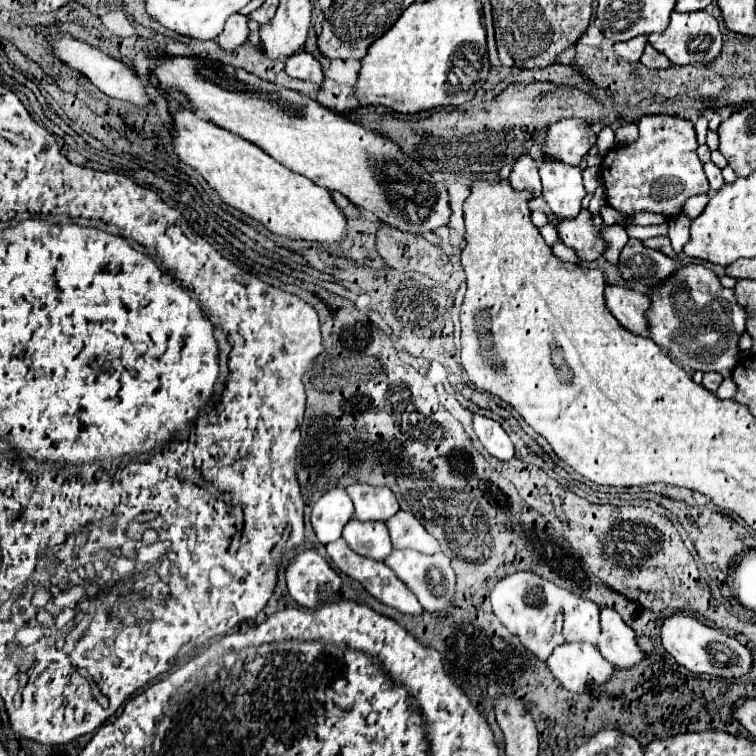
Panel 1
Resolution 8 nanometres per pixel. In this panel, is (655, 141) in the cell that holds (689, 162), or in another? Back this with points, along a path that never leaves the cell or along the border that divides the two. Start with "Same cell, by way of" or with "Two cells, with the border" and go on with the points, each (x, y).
Same cell, by way of (675, 143), (664, 134)

